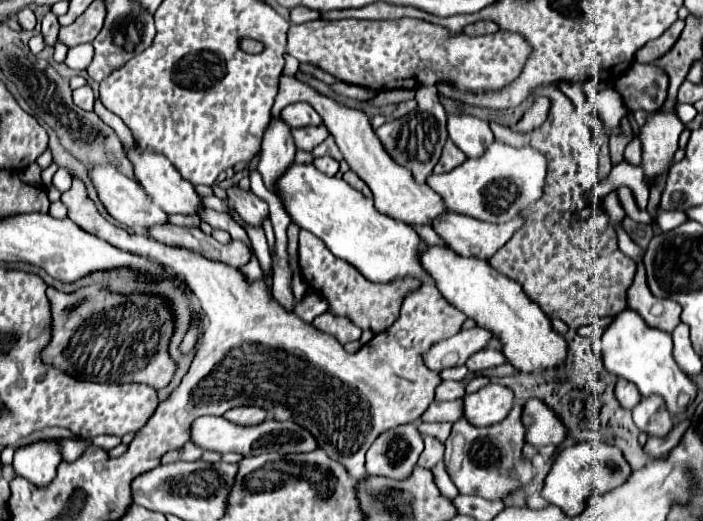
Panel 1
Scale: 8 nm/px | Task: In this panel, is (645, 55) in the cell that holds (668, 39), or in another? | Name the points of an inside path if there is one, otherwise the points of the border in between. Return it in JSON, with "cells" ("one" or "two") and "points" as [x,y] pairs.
{"cells":"one","points":[[656,46]]}

